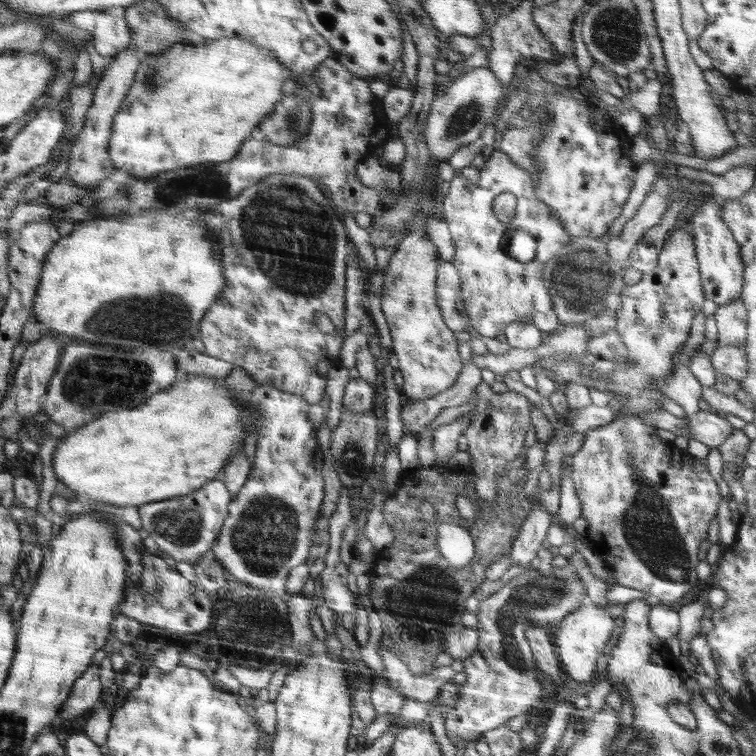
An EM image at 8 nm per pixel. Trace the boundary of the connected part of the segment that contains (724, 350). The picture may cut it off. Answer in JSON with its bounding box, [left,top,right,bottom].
[711,345,748,382]

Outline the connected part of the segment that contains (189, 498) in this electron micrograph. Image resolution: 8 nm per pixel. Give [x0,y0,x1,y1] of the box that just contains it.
[138,477,231,563]

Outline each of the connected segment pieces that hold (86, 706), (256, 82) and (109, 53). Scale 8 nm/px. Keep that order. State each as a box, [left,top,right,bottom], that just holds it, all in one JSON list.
[[59,664,102,720],[109,36,298,179],[93,7,131,57]]

